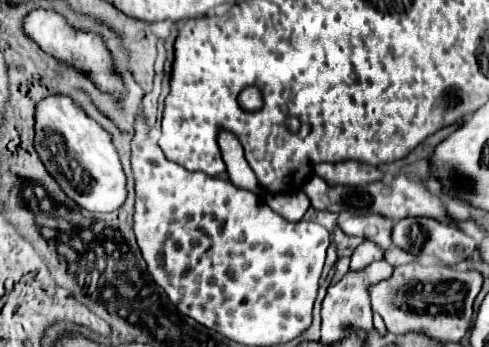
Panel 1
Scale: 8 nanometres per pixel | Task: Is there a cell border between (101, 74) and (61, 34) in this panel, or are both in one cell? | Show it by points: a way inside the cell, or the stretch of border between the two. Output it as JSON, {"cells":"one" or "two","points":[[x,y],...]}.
{"cells":"one","points":[[85,51]]}

